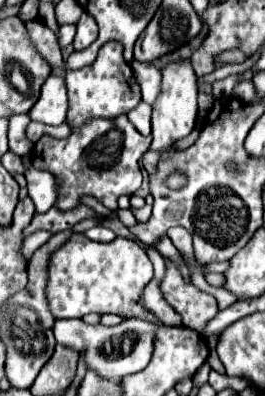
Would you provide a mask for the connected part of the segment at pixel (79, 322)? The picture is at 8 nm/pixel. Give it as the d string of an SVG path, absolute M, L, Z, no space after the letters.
M57 319L53 333L57 343L69 349L77 349L79 357L85 359L89 371L95 371L103 379L121 379L147 367L153 353L155 325L143 319L123 319L123 323L117 327L87 325L83 319Z

